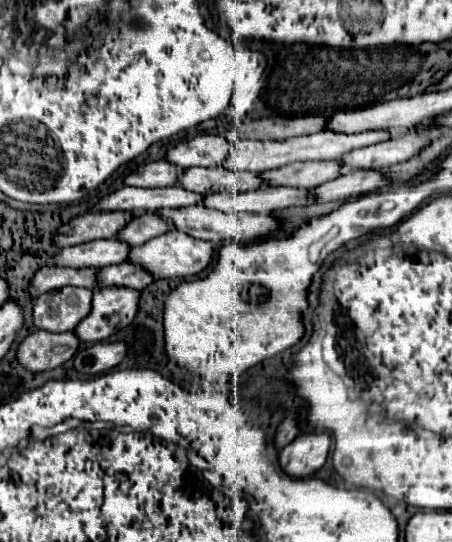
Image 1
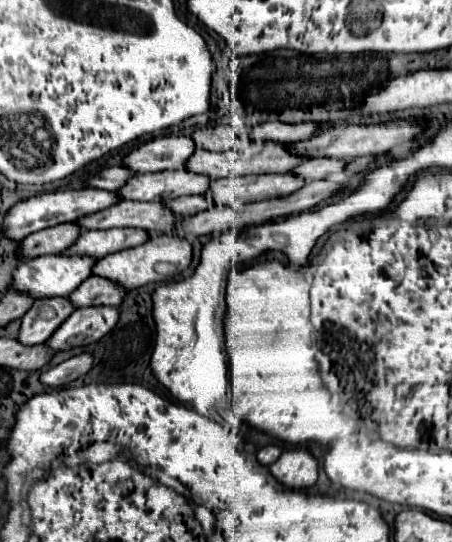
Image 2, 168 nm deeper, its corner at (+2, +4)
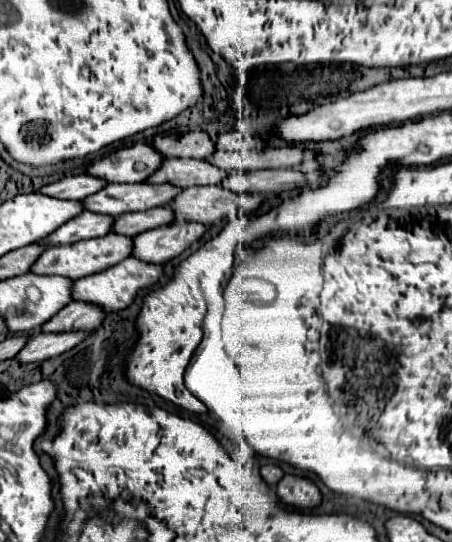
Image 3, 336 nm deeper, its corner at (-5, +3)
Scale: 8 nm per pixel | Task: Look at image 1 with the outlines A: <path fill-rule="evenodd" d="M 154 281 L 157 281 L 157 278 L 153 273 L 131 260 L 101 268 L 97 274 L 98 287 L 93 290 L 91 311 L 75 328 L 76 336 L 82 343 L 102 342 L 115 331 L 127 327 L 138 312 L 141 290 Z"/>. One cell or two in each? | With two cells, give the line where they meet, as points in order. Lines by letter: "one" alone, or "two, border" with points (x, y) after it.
A: two, border (98, 287), (122, 286), (140, 290)

